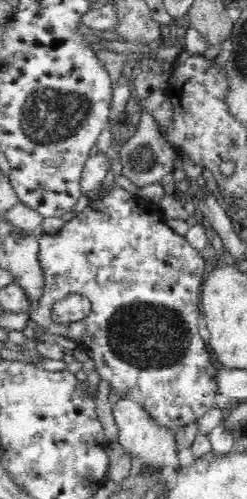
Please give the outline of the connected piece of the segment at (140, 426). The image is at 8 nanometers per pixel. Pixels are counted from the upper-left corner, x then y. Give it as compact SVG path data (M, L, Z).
M120 398L112 407L118 427L118 443L124 452L132 457L134 464L132 472L137 473L137 467L141 468L142 465L148 465L158 470L172 465L175 468L179 467L175 428L159 423L144 404L136 400Z

